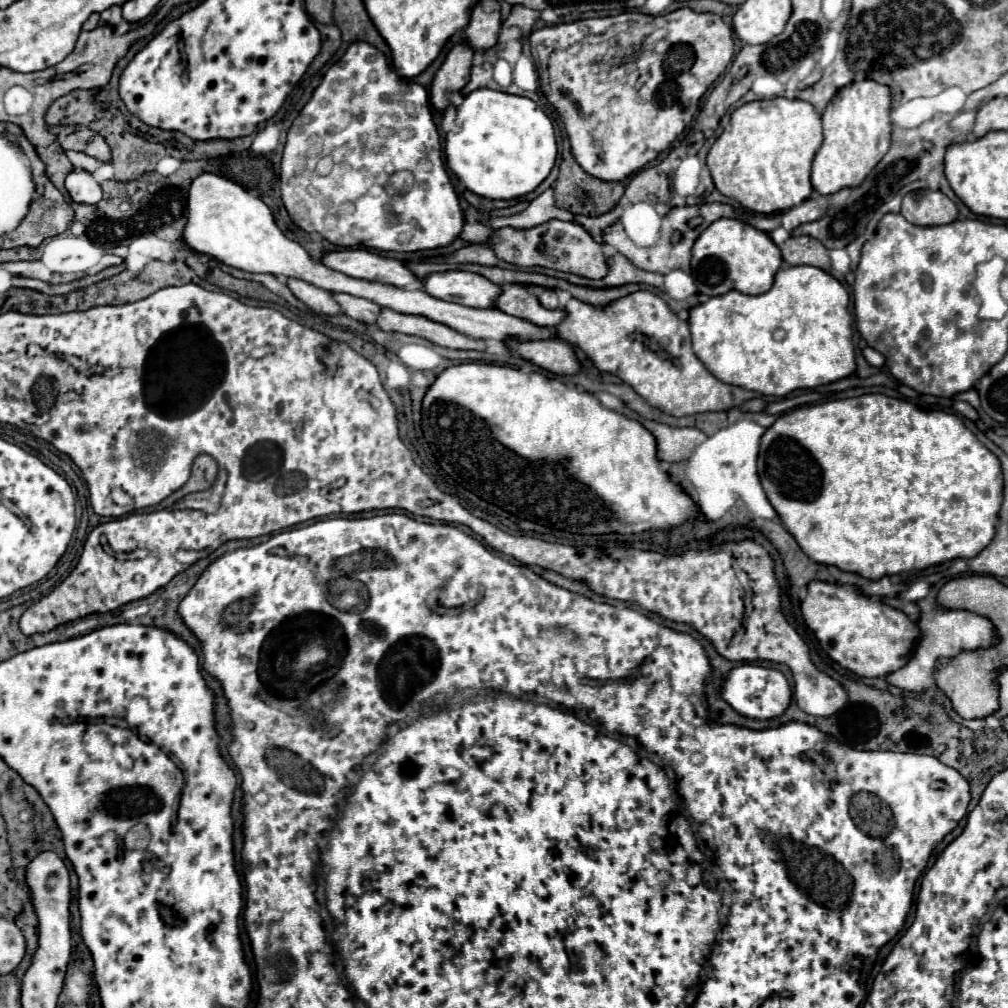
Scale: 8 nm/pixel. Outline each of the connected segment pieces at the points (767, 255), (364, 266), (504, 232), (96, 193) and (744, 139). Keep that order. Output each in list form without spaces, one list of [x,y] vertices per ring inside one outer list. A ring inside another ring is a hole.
[[[738,219],[714,221],[692,247],[692,277],[696,281],[698,293],[704,293],[708,297],[724,295],[732,289],[746,295],[766,293],[772,287],[780,265],[782,255],[770,235]]]
[[[366,249],[324,251],[322,263],[334,271],[364,281],[380,281],[396,287],[406,287],[410,281],[416,281],[416,277],[404,263],[380,257]]]
[[[552,219],[552,221],[546,221],[532,229],[502,227],[490,235],[488,245],[498,255],[498,259],[520,265],[520,267],[540,265],[540,267],[548,267],[548,269],[556,269],[556,271],[582,275],[588,279],[602,279],[608,273],[606,255],[602,251],[602,241],[594,239],[578,223],[572,223],[572,221]]]
[[[72,171],[66,175],[66,191],[76,203],[98,203],[102,199],[102,189],[88,171]]]
[[[774,97],[738,107],[724,133],[708,153],[708,169],[716,189],[750,211],[774,213],[790,209],[812,195],[810,167],[822,145],[820,113],[808,101]]]

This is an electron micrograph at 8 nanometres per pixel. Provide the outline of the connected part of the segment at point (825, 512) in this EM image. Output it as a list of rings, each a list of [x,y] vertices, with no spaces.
[[[880,393],[865,394],[854,399],[834,399],[806,404],[780,415],[774,421],[774,425],[768,427],[766,433],[762,435],[758,475],[770,505],[776,509],[784,527],[796,537],[798,545],[810,559],[824,565],[834,565],[842,571],[858,573],[866,579],[880,579],[884,575],[894,575],[912,569],[926,569],[950,559],[958,559],[958,557],[970,559],[978,555],[994,537],[996,519],[1002,505],[1002,485],[1004,485],[998,457],[976,439],[976,435],[962,423],[958,415],[944,413],[944,411],[924,413],[908,401],[886,397]]]

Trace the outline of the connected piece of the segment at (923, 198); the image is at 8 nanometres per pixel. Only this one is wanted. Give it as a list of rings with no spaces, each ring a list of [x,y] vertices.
[[[918,189],[902,199],[900,211],[914,225],[946,225],[958,219],[956,203],[942,191]]]

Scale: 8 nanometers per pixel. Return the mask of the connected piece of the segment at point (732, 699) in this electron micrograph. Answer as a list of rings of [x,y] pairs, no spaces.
[[[752,663],[734,667],[722,685],[724,701],[728,701],[740,715],[746,715],[752,719],[770,719],[770,717],[782,715],[786,711],[786,707],[790,705],[790,699],[792,699],[790,693],[792,693],[790,685],[778,669],[760,667],[760,665],[752,665]]]

